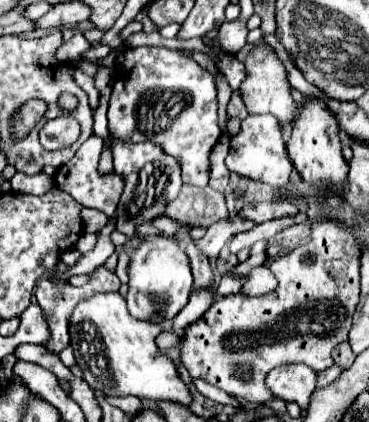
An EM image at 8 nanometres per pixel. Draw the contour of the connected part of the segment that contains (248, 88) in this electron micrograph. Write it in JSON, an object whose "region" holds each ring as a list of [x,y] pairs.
{"region":[[[257,44],[249,50],[245,58],[245,70],[247,70],[247,78],[241,82],[239,90],[241,90],[241,98],[249,114],[269,112],[279,120],[283,128],[287,128],[295,114],[295,100],[291,98],[291,84],[287,80],[287,70],[283,62],[277,58],[277,54],[267,44]]]}

